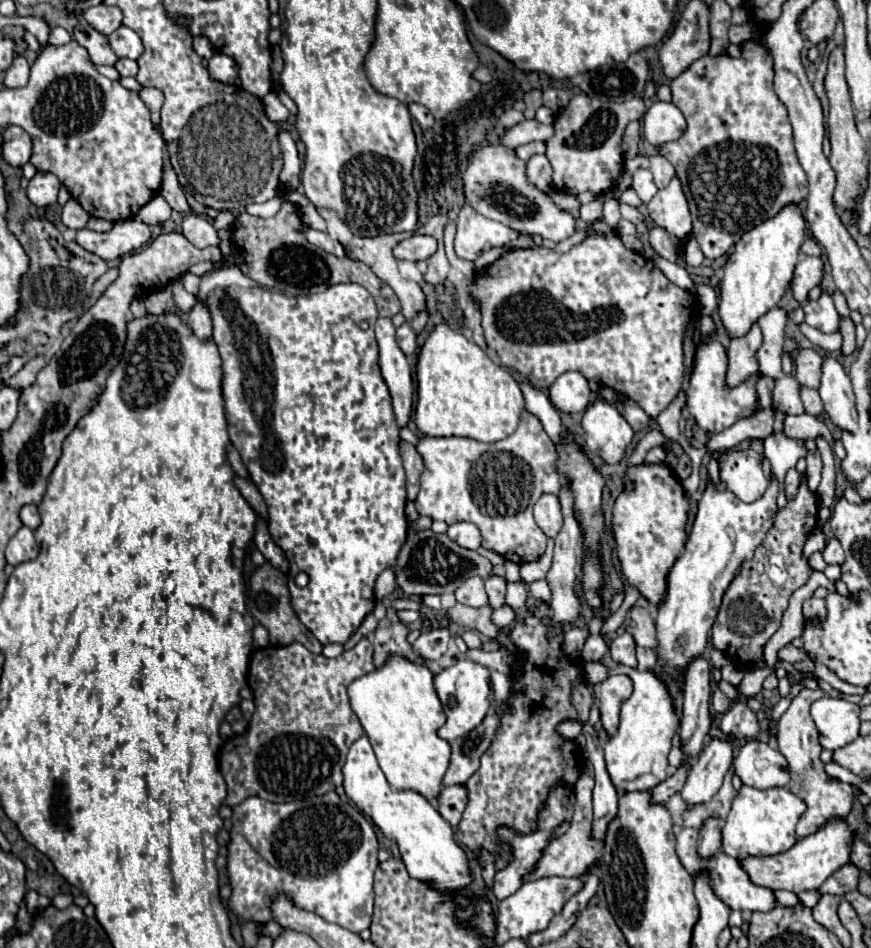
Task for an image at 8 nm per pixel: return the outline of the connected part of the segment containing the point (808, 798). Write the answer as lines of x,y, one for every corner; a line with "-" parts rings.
802,690
790,702
790,708
782,714
782,718
778,722
778,734
776,734
778,750
788,760
788,768
790,768
790,776
792,776
788,788
808,804
806,814
798,822
798,838
818,832
824,824
828,824
832,820
844,820
850,814
852,800
854,800
852,786
844,784
840,780
828,778
824,772
822,760
820,760
822,746
818,742
818,732
812,722
812,716
810,716
810,706
812,706
812,702
822,698
822,694
824,694
822,690

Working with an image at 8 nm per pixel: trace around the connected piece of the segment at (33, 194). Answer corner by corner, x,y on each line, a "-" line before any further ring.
38,172
30,180
26,192
32,204
36,204
38,208
46,208
58,200
58,188
60,180
56,176
52,176
50,172

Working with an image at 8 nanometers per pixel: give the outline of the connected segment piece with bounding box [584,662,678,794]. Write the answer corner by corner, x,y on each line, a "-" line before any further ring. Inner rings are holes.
588,662
584,673
586,680
592,684
600,683
616,673
623,673
632,678
634,692
622,704
618,732
604,744
606,770
610,774
614,788
620,794
648,792
656,788
656,784
660,784
660,780
666,780
670,774
668,752
672,748
672,736
676,734
676,728
678,728
678,714
672,708
672,700
666,692
666,686
656,678
654,670
638,672
636,668
624,665
608,669
600,662

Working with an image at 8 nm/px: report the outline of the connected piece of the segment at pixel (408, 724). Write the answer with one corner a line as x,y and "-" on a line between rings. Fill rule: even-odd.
388,656
380,668
356,678
348,686
350,706
370,738
390,786
394,790
416,790
428,800
440,794
442,776
450,764
450,744
436,734
446,722
446,714
442,712
432,678
434,674
424,662

